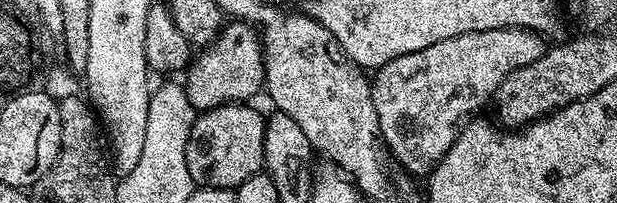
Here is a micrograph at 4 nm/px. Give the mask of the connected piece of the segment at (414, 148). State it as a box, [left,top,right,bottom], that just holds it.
[370,28,548,178]

